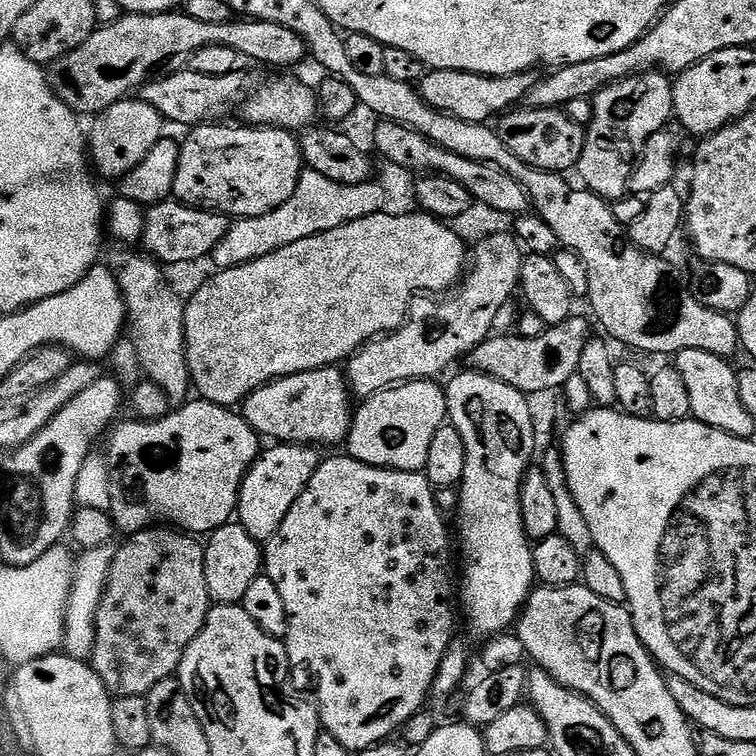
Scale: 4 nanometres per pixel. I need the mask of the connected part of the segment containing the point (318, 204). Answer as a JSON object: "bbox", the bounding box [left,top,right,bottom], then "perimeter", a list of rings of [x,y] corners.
{"bbox":[211,170,389,269],"perimeter":[[[305,170],[300,173],[294,194],[290,194],[290,199],[282,202],[282,206],[261,216],[233,219],[226,236],[212,251],[211,263],[216,263],[217,269],[242,266],[246,262],[254,262],[254,258],[266,258],[266,254],[274,254],[274,250],[282,250],[282,246],[290,246],[290,242],[299,242],[301,238],[310,238],[314,234],[346,226],[346,222],[385,211],[389,207],[388,192],[376,183],[346,186],[330,182],[330,178],[322,178],[322,174],[317,172]]]}

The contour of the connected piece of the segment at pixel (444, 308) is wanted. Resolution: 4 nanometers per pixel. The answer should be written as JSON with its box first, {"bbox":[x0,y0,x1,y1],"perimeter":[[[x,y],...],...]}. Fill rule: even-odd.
{"bbox":[346,232,522,398],"perimeter":[[[496,232],[493,236],[488,236],[485,240],[480,240],[476,244],[476,249],[471,249],[470,252],[470,263],[467,265],[466,271],[459,284],[455,288],[451,289],[447,294],[441,295],[437,298],[432,294],[421,294],[411,301],[408,309],[408,316],[404,319],[404,325],[397,328],[394,332],[389,332],[385,335],[376,337],[375,340],[369,340],[368,343],[363,344],[358,351],[352,356],[349,356],[346,361],[346,379],[348,386],[353,397],[360,396],[359,398],[367,398],[372,396],[376,392],[383,392],[386,388],[395,388],[397,384],[406,384],[410,380],[430,380],[433,378],[440,378],[440,375],[451,366],[455,360],[463,361],[467,357],[468,353],[472,352],[473,349],[477,348],[483,340],[488,339],[489,336],[493,335],[494,329],[492,328],[496,324],[496,319],[500,316],[500,311],[504,308],[504,303],[511,298],[512,295],[517,295],[520,286],[520,265],[522,263],[522,248],[518,243],[515,235],[509,234],[508,232]]]}

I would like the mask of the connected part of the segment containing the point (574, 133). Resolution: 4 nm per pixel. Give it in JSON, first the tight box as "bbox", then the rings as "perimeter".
{"bbox":[494,106,586,174],"perimeter":[[[520,106],[505,112],[495,121],[494,127],[498,138],[502,138],[506,150],[510,150],[514,158],[522,158],[522,162],[538,166],[538,170],[568,174],[575,169],[584,149],[586,128],[583,123],[571,120],[566,113],[558,108]]]}

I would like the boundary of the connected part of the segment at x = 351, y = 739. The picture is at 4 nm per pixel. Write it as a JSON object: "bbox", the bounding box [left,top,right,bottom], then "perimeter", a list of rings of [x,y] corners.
{"bbox":[262,454,456,754],"perimeter":[[[341,454],[321,459],[314,478],[306,486],[306,490],[290,506],[290,514],[282,518],[282,526],[270,537],[262,548],[262,568],[278,586],[278,594],[282,594],[282,602],[286,606],[288,634],[286,647],[288,663],[305,664],[316,679],[315,703],[318,705],[320,723],[323,731],[334,734],[346,750],[353,754],[362,754],[368,748],[375,748],[389,739],[391,732],[399,733],[408,719],[425,707],[424,699],[429,699],[432,684],[438,674],[438,666],[442,666],[442,658],[454,639],[452,627],[456,624],[454,608],[454,588],[452,592],[452,552],[454,556],[454,540],[448,537],[448,524],[445,513],[441,512],[436,494],[428,477],[423,472],[399,472],[393,468],[370,466],[366,462],[356,460],[353,456]]]}

